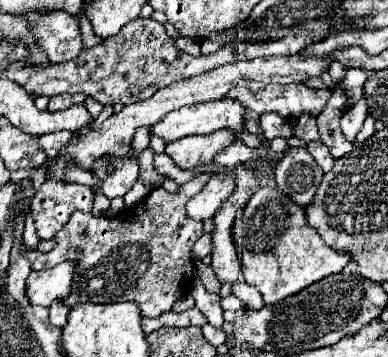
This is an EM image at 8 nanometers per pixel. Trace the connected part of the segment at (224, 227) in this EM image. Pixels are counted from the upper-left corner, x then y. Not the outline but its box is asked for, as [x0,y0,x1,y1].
[212,188,250,284]

